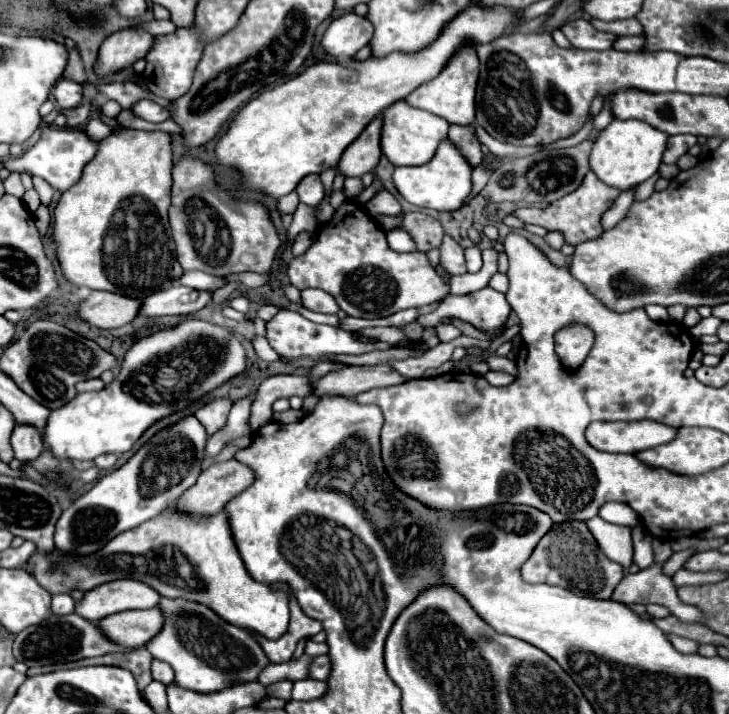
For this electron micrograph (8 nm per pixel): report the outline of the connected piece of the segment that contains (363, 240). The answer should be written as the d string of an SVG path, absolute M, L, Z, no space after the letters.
M347 200L325 228L317 232L315 244L289 264L289 280L299 290L321 288L329 292L339 308L353 318L383 318L399 310L439 302L449 286L431 268L425 254L399 254L389 248L385 232L355 200Z

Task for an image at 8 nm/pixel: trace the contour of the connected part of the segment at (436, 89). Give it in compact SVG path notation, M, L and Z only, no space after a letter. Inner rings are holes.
M461 46L461 50L455 50L447 66L441 70L441 74L417 88L413 94L407 96L407 104L427 110L435 116L445 118L449 124L459 126L471 126L475 122L475 88L477 88L477 76L479 76L479 62L475 54L475 46Z

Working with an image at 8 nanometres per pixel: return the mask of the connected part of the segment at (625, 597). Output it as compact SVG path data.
M655 538L655 540L653 540L653 552L655 552L655 564L653 564L651 568L647 568L647 570L637 572L637 574L627 574L627 576L619 582L619 586L615 588L615 592L613 592L611 598L613 598L615 602L625 604L625 606L629 606L629 604L659 604L659 606L665 606L671 614L675 614L675 616L677 616L679 620L683 620L683 622L701 622L701 620L703 620L703 612L699 612L695 606L681 604L673 580L661 572L663 562L669 558L669 542Z

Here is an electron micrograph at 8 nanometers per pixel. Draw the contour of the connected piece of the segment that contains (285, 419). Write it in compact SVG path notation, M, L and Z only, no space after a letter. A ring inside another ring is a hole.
M287 410L287 412L275 412L273 414L273 420L275 422L281 422L281 424L291 424L291 422L297 422L303 418L303 410Z

